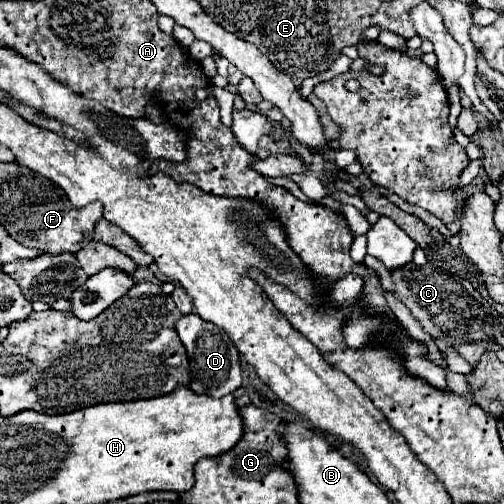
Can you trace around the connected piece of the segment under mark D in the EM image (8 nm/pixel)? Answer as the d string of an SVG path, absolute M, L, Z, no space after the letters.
M188 314L176 322L176 332L186 348L188 362L190 362L190 384L188 384L190 390L194 390L196 394L212 396L212 398L222 398L242 386L238 350L222 328L202 320L198 314Z

